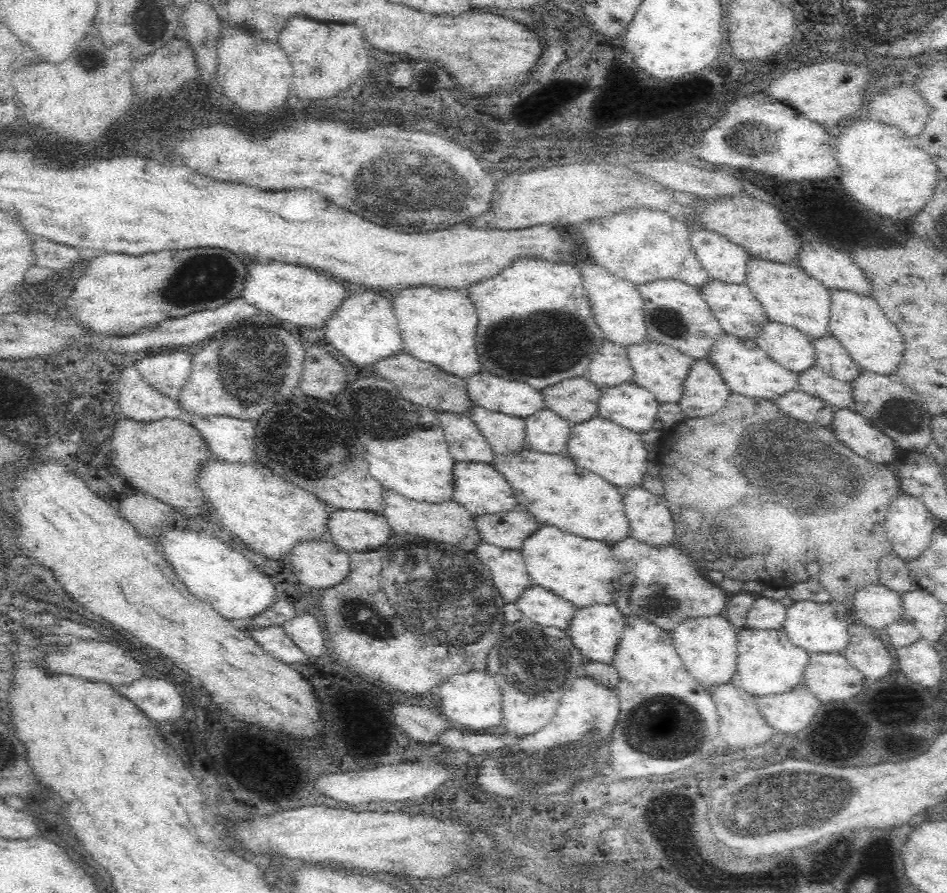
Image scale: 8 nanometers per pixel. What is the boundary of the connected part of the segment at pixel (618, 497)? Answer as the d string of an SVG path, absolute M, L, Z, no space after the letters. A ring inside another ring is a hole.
M526 447L518 452L494 453L491 464L506 479L518 507L528 511L540 524L607 544L630 536L621 489L606 482L599 474L578 466L570 456Z

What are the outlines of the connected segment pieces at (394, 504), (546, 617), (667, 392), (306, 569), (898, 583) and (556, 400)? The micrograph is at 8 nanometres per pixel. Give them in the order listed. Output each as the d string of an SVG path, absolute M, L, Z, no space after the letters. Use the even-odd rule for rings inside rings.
M383 488L383 490L384 508L381 514L386 517L392 532L408 532L412 535L424 536L441 543L462 546L468 551L474 550L476 544L482 541L477 532L474 515L452 499L446 502L418 502L405 496L400 496L400 494L392 492L392 490L386 488Z
M536 584L528 586L516 600L518 608L536 624L553 625L568 630L568 622L574 616L575 607L570 601Z
M650 340L632 344L625 350L633 369L632 382L649 390L659 403L677 403L678 398L682 396L682 382L686 380L686 376L696 360L691 356L684 355L680 350Z
M300 542L290 552L290 562L296 578L310 588L330 588L350 572L347 551L332 542Z
M894 552L880 558L877 565L880 585L899 593L908 592L916 587L913 580L910 579L906 561Z
M572 375L570 378L561 380L542 390L542 402L545 408L552 410L571 425L597 416L598 396L600 396L600 389L585 375L578 377Z

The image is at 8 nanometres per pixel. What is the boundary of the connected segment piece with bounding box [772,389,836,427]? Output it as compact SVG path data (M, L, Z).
M797 389L784 392L772 401L783 414L798 419L800 422L816 422L820 427L826 427L832 420L836 408L827 405L822 400L805 394Z

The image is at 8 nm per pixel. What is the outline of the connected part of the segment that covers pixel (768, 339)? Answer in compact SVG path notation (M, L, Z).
M766 320L753 340L784 369L800 373L815 366L815 347L809 342L809 337L796 328Z

